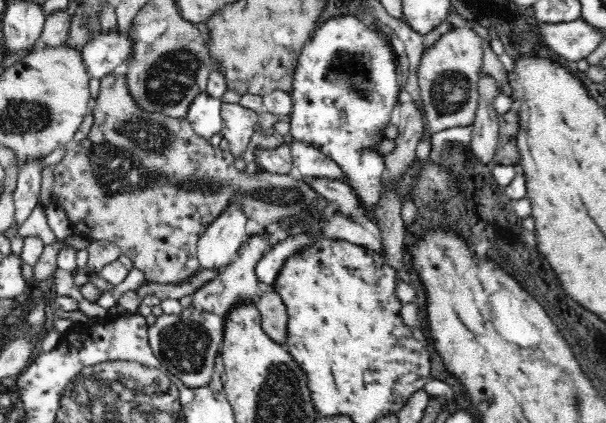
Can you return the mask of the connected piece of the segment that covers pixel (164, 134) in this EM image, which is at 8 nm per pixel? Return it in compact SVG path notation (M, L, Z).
M114 72L103 76L94 85L93 97L90 132L53 167L52 196L67 213L74 234L114 242L122 254L130 258L134 268L144 271L148 281L179 283L196 271L201 272L197 259L199 236L233 205L240 207L248 219L266 227L271 222L298 218L302 211L319 201L320 196L294 173L238 171L229 151L212 147L208 140L202 140L186 118L170 118L161 112L140 110L130 96L124 74Z

